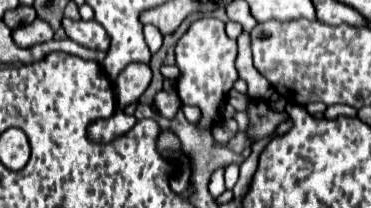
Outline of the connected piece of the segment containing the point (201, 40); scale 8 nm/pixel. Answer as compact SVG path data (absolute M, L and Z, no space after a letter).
M199 18L175 44L175 58L181 76L177 78L177 94L183 104L199 106L203 112L203 120L197 122L201 130L213 130L215 124L221 122L219 106L227 100L229 90L239 80L235 58L237 58L237 42L227 38L225 24L217 18Z

